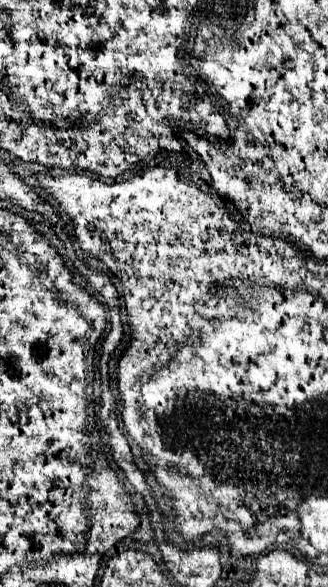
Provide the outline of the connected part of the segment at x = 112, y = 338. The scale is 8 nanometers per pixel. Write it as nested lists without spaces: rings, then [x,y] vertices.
[[[111,312],[109,314],[109,324],[111,324],[111,330],[109,330],[109,334],[103,340],[103,352],[101,352],[101,358],[99,360],[111,360],[115,348],[125,338],[125,334],[123,334],[123,322],[121,322],[121,316],[117,312]]]

